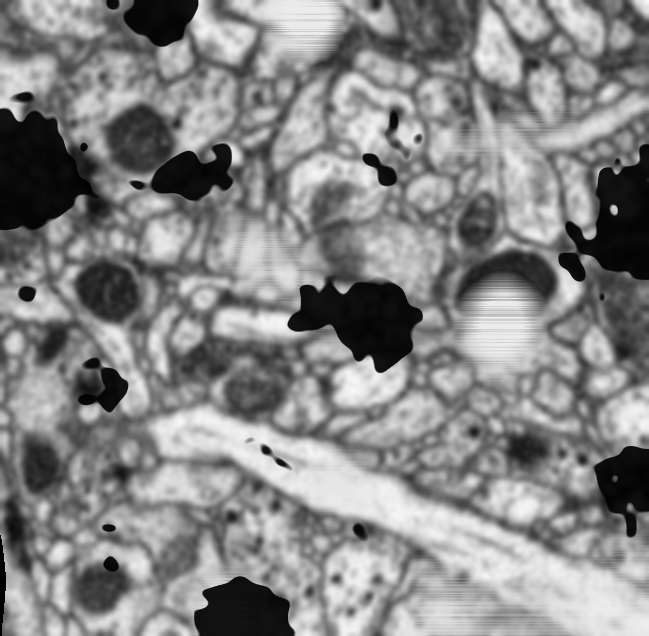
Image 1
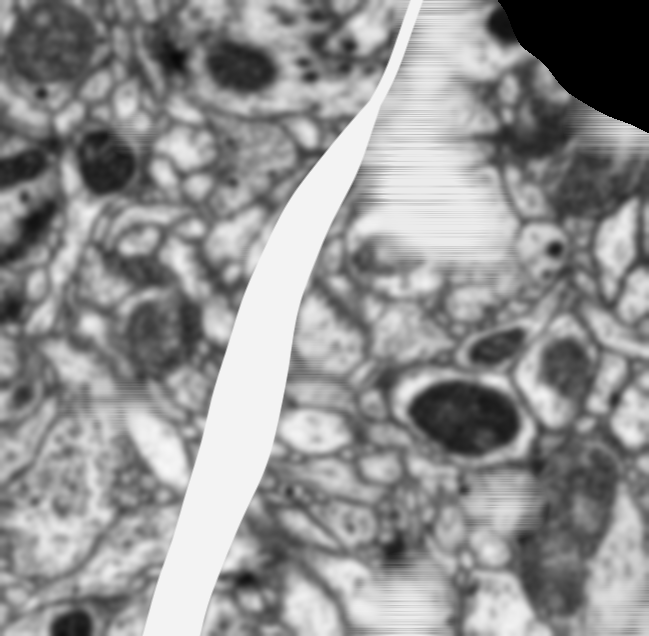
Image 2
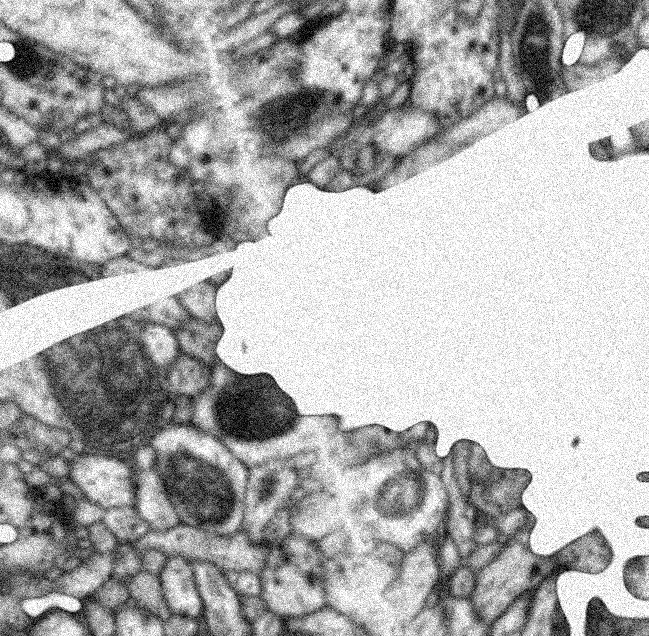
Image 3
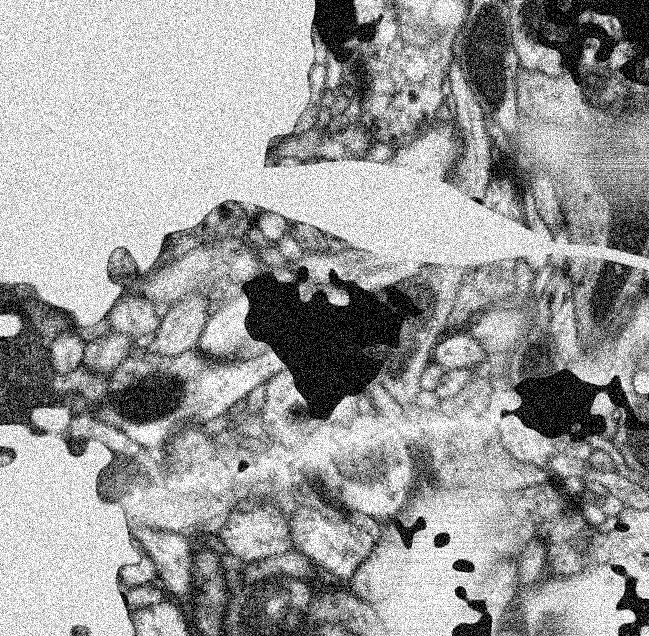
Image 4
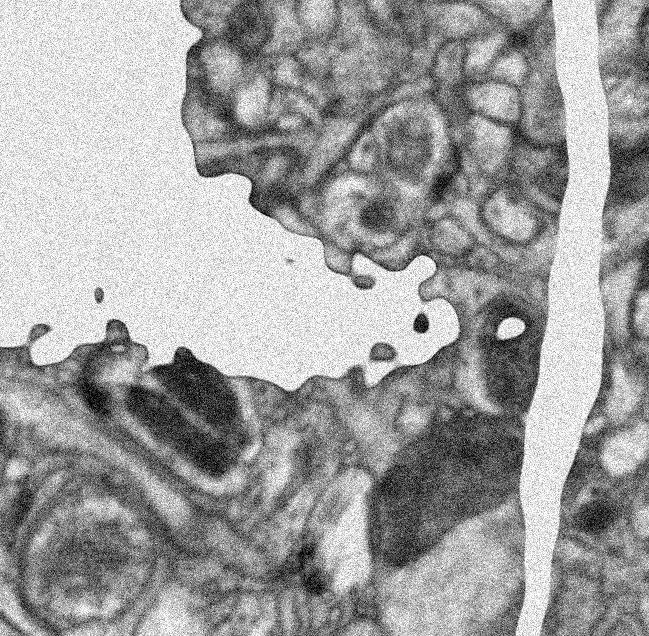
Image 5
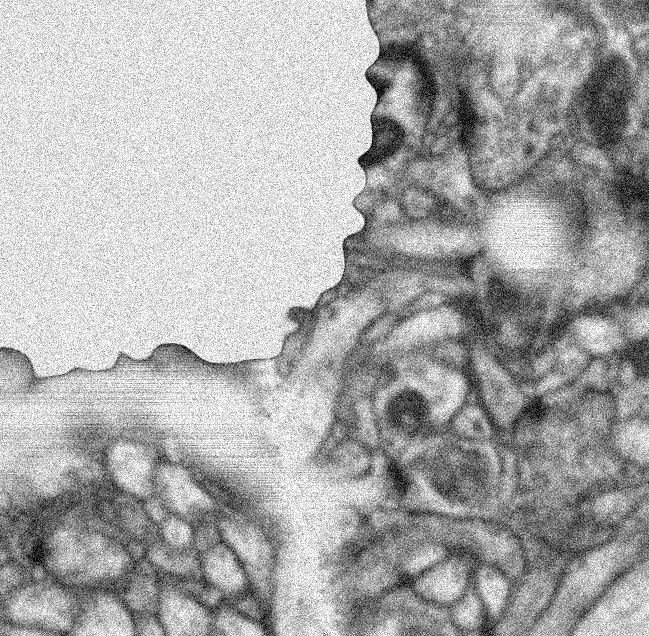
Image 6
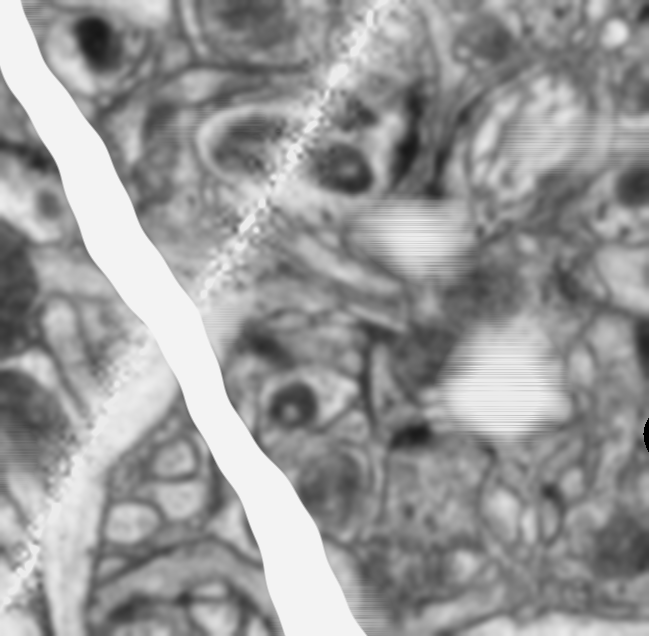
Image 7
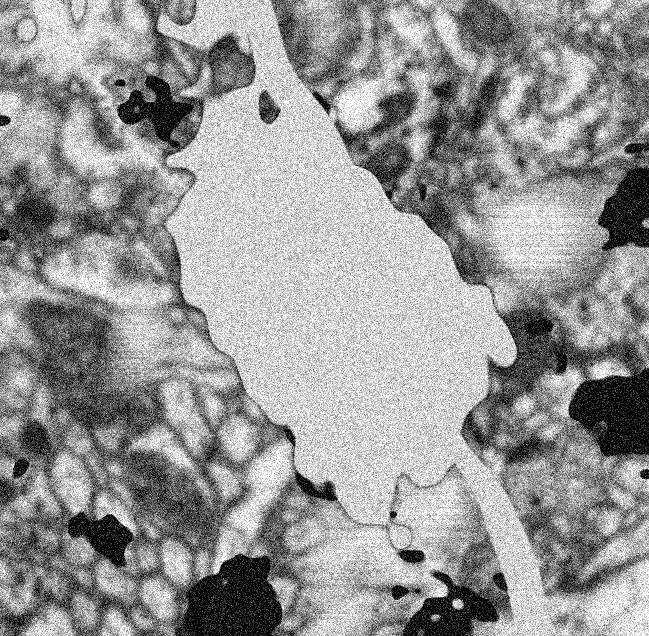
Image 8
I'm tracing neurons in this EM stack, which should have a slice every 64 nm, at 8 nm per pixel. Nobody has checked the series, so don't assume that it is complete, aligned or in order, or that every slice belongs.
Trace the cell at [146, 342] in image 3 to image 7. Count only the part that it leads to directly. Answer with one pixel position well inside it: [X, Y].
[58, 321]

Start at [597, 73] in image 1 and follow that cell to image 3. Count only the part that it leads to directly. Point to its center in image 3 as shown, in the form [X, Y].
[145, 586]

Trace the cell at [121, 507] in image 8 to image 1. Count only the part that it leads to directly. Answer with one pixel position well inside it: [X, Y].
[581, 207]

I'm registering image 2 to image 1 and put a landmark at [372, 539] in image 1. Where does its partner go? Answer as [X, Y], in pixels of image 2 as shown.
[171, 516]

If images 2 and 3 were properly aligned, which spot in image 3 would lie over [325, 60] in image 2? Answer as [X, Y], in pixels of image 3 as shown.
[544, 576]

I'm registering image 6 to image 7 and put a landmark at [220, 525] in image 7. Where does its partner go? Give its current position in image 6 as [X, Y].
[415, 500]

